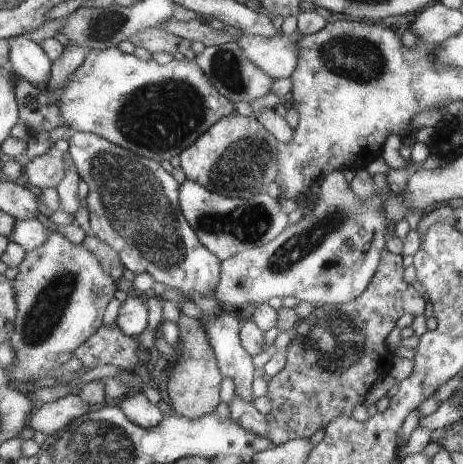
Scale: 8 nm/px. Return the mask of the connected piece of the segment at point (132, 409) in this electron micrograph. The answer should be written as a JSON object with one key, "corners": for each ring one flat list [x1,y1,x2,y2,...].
{"corners":[[142,392,124,399,120,403,120,409,125,411,125,414,135,424,146,428,156,427,158,423,162,423,162,419,168,413,164,406,161,404,154,405]]}

